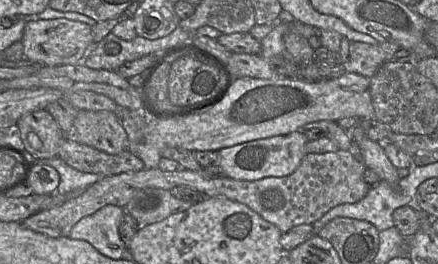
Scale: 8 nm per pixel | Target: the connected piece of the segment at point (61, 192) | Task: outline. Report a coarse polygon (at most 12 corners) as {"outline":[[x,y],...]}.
{"outline":[[59,157],[34,160],[60,176],[58,196],[84,191],[102,178],[76,170]]}

